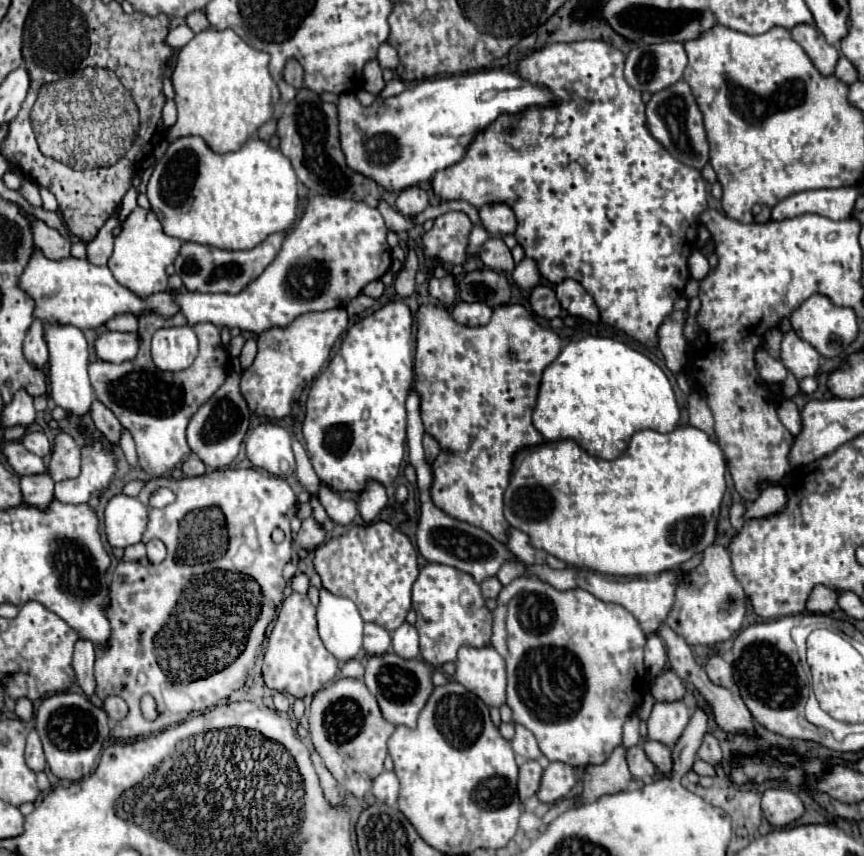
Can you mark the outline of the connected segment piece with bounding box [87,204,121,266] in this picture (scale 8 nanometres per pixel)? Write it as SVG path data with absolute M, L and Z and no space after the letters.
M121 204L117 206L117 212L105 222L105 226L99 230L99 234L95 236L95 240L91 240L87 244L87 260L91 264L97 264L97 266L103 266L109 262L111 254L113 254L113 228L121 224L119 220L119 210L121 210Z

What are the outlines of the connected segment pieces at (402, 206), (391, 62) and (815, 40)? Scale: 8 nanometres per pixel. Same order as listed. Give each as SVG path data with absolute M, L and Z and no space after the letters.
M417 186L403 190L403 192L399 194L399 198L397 198L397 210L399 210L403 216L407 216L407 218L413 218L413 216L417 216L419 212L423 212L423 210L427 208L427 204L429 204L427 192L421 190L421 188L417 188Z
M381 44L379 46L379 52L377 52L377 60L381 64L381 68L389 68L389 70L395 70L397 64L399 64L399 58L397 58L397 50L389 44Z
M807 24L795 26L791 30L791 36L811 58L811 62L819 70L819 74L823 74L823 76L833 74L835 64L839 60L839 52L831 44L827 44L827 40L823 38L823 34L817 28L807 26Z

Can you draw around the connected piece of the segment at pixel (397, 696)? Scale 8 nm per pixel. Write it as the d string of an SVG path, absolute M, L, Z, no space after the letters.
M385 652L381 656L371 656L367 666L365 666L365 686L369 692L377 698L379 708L383 712L383 718L395 726L407 726L415 728L417 726L417 716L427 704L431 692L433 692L433 682L431 682L433 668L427 666L423 660L413 658L405 660L399 658L395 652Z

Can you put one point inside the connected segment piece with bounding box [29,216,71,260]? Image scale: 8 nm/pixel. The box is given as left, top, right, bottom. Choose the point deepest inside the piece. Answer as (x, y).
(50, 242)

